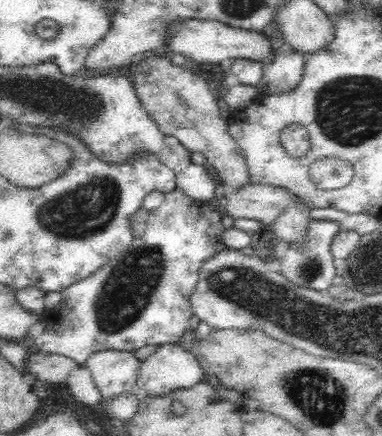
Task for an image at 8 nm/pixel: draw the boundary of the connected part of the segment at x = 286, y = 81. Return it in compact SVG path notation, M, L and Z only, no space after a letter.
M292 50L292 52L276 52L270 64L264 64L264 76L256 84L260 94L282 94L294 90L304 74L306 56Z

